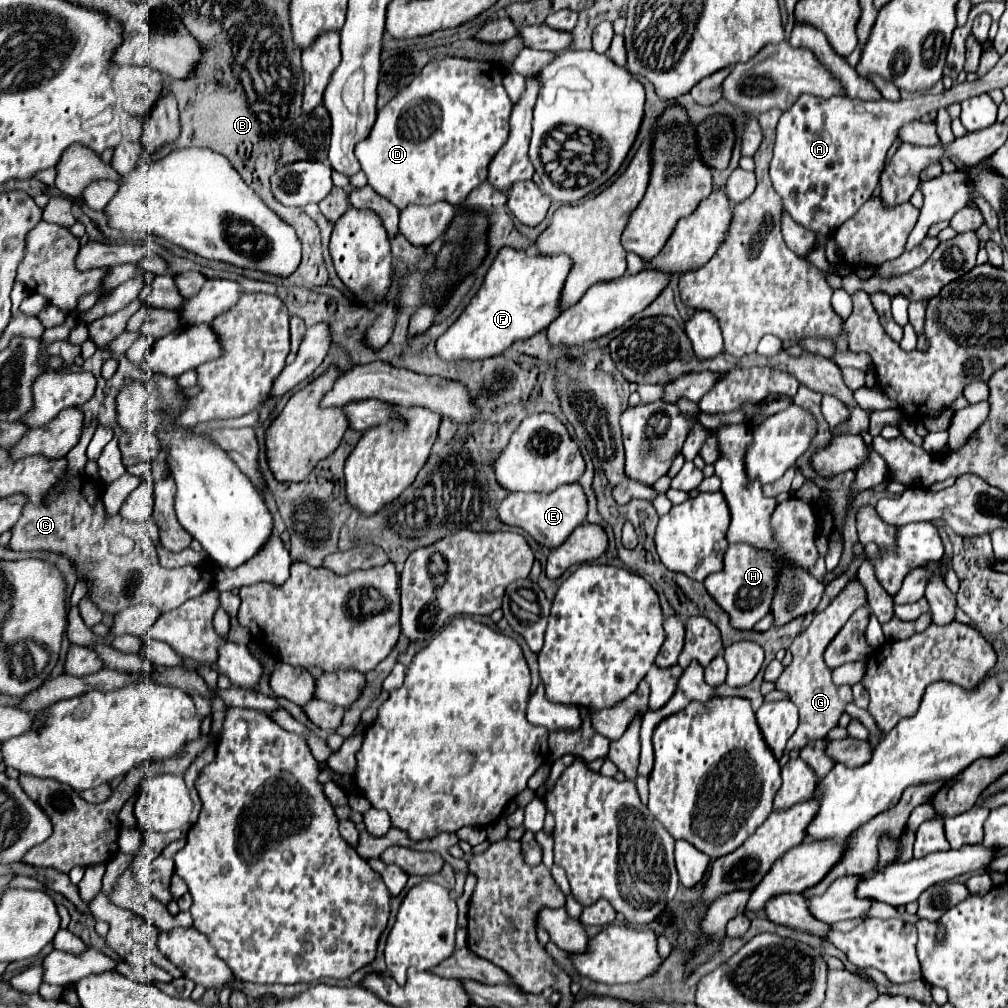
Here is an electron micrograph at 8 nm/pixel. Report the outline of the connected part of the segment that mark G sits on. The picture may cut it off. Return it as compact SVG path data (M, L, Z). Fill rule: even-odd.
M858 580L848 582L846 590L824 612L814 614L808 630L804 630L792 642L792 646L790 646L792 664L776 680L776 690L786 692L788 698L790 698L790 702L794 702L798 706L798 710L800 710L800 724L798 724L798 730L788 740L786 752L800 750L810 740L818 740L818 738L826 736L832 728L838 726L838 720L844 714L846 704L852 702L852 690L850 690L850 686L836 686L832 682L832 672L830 672L830 668L826 668L826 662L824 662L822 654L824 654L826 646L830 644L830 640L846 624L846 620L850 618L850 614L854 612L854 608L858 608L858 604L862 604L862 600L866 600L866 594L864 594L864 588L858 584Z

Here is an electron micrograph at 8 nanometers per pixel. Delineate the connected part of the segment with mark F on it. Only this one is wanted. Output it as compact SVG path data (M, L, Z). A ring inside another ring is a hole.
M502 248L478 294L470 300L460 318L438 338L436 352L442 360L482 360L498 356L510 344L528 340L546 330L562 312L560 294L572 260L566 254L530 256L524 250Z

